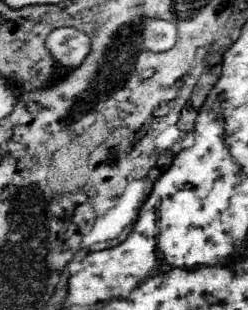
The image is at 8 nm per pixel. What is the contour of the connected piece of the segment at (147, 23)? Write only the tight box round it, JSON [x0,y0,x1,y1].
[141,17,177,53]

